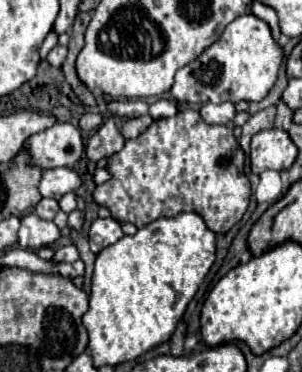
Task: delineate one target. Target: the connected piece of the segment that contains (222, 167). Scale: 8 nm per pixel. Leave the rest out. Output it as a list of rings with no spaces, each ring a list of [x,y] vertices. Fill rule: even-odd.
[[[185,109],[169,119],[153,121],[143,135],[129,139],[119,153],[111,155],[107,169],[113,177],[95,189],[93,199],[99,199],[99,205],[109,207],[117,221],[131,221],[137,227],[161,217],[175,217],[185,211],[195,211],[205,219],[211,231],[225,233],[243,217],[249,205],[251,185],[243,173],[243,161],[243,151],[227,125],[209,125],[201,119],[199,111]]]

